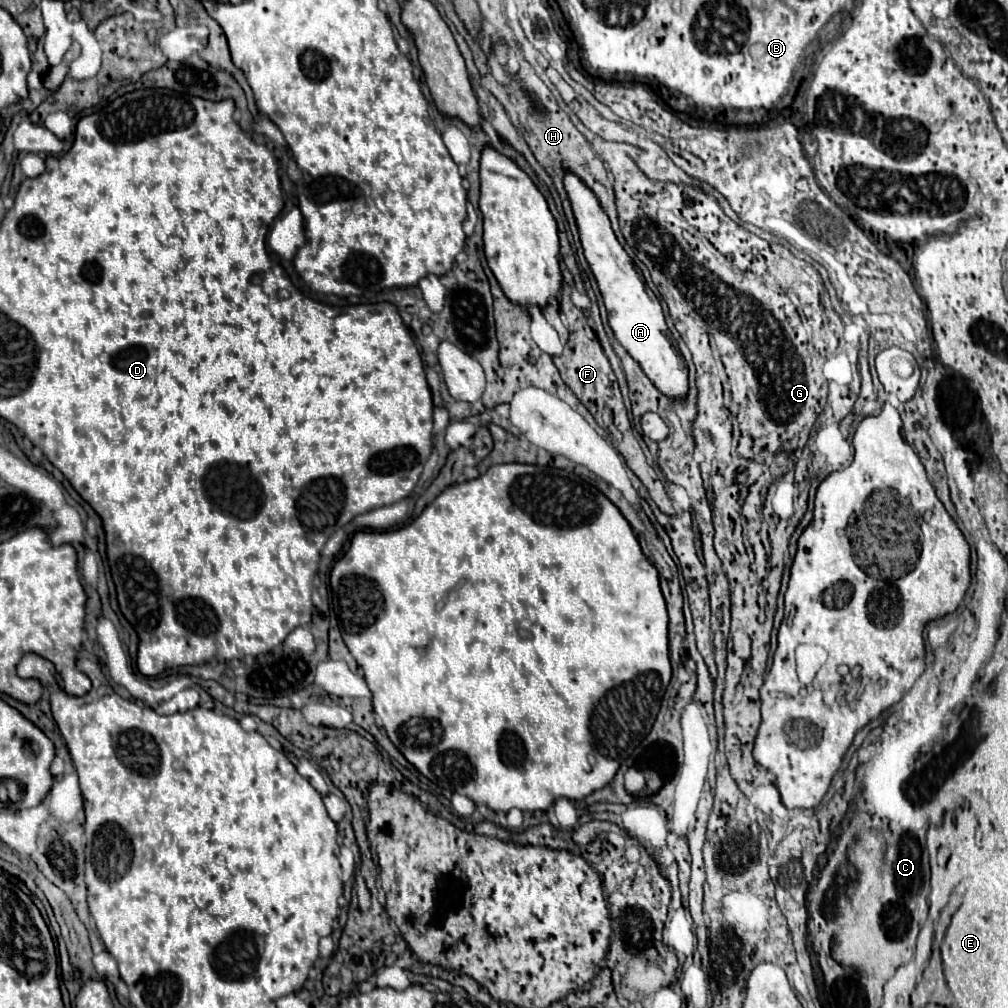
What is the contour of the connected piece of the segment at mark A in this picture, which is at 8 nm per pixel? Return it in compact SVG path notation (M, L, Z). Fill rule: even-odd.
M567 174L563 182L573 206L585 258L601 290L603 304L607 308L609 326L615 338L629 352L629 356L643 368L645 376L653 382L653 386L657 386L657 390L661 390L661 394L673 398L673 402L683 402L689 390L689 372L677 342L671 338L657 296L645 284L641 270L633 264L633 260L627 256L623 246L615 238L609 216L603 212L593 192L573 174Z

